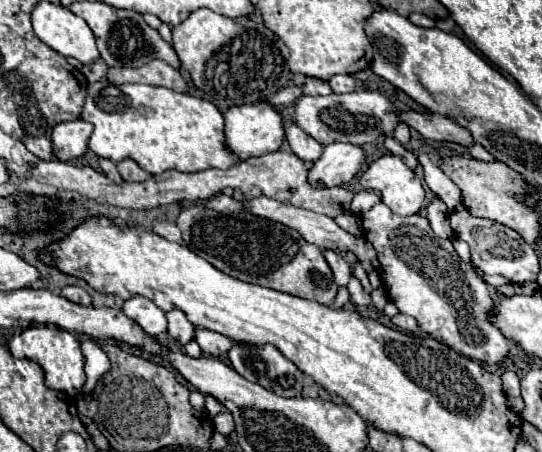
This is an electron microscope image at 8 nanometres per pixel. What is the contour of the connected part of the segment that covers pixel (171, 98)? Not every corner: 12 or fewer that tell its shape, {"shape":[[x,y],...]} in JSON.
{"shape":[[97,81],[89,149],[151,175],[229,169],[207,99]]}

